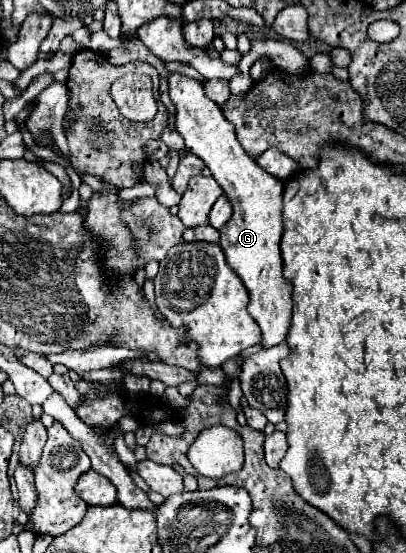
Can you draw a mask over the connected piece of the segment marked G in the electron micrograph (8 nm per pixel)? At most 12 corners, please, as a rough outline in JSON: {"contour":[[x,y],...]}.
{"contour":[[172,73],[186,151],[232,203],[220,229],[262,345],[286,339],[284,183],[260,169],[200,81]]}

